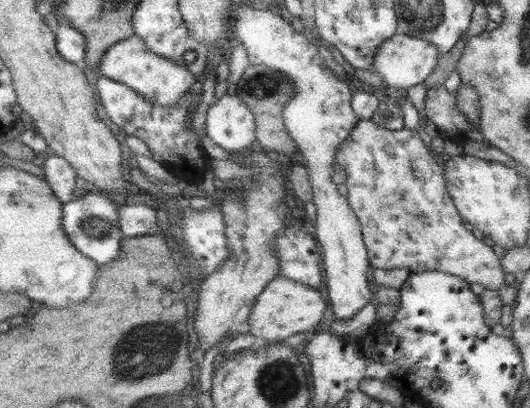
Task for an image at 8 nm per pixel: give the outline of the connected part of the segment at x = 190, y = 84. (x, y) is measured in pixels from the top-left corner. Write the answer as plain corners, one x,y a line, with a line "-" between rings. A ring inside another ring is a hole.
136,35
110,46
100,61
99,74
104,74
112,80
133,88
144,99
151,103
158,103
162,108
174,106
186,93
197,88
199,83
191,70
180,66
171,58
151,51
142,38

